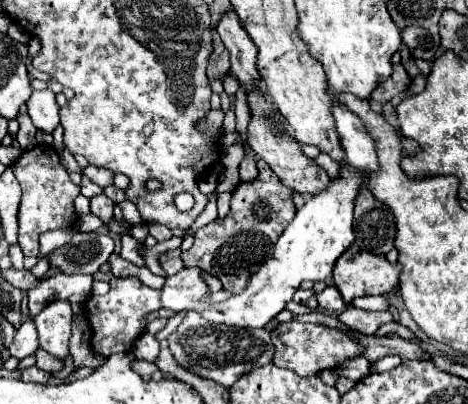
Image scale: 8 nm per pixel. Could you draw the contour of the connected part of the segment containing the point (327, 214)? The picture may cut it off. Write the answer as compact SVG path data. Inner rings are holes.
M334 105L332 111L336 117L336 129L342 139L342 147L346 151L346 159L350 163L342 167L340 181L332 181L324 193L318 193L316 197L308 197L308 201L296 211L294 221L286 227L286 231L274 245L274 257L268 259L256 273L250 275L246 291L230 297L226 303L206 305L200 301L204 295L208 295L208 289L200 279L200 269L186 267L180 273L176 273L176 277L166 277L160 296L162 308L177 313L186 310L196 311L212 325L264 327L280 311L286 309L286 303L292 301L302 281L328 281L332 285L332 267L336 259L354 241L354 231L352 231L354 199L358 195L360 185L364 183L364 175L376 169L378 165L374 143L368 137L362 121L342 105Z

